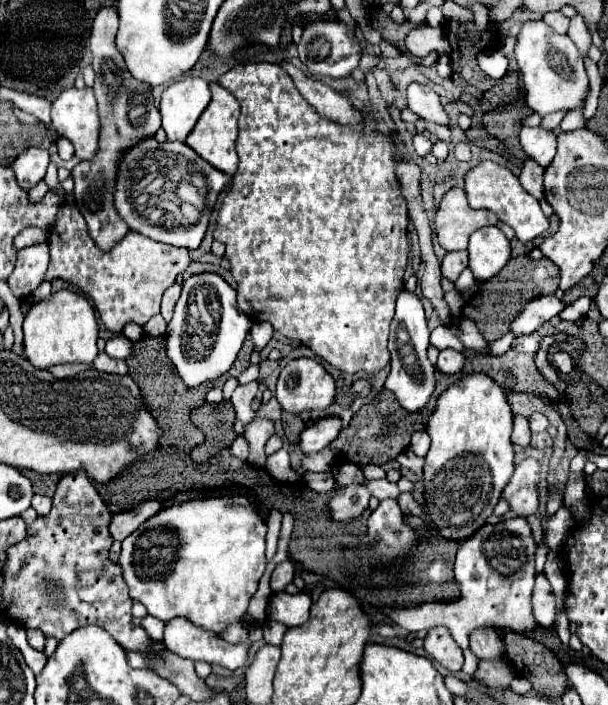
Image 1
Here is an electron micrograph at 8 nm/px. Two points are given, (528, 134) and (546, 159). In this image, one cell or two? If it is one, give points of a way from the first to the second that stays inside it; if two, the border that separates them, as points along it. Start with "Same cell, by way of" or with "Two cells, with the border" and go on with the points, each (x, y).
Same cell, by way of (547, 153)

